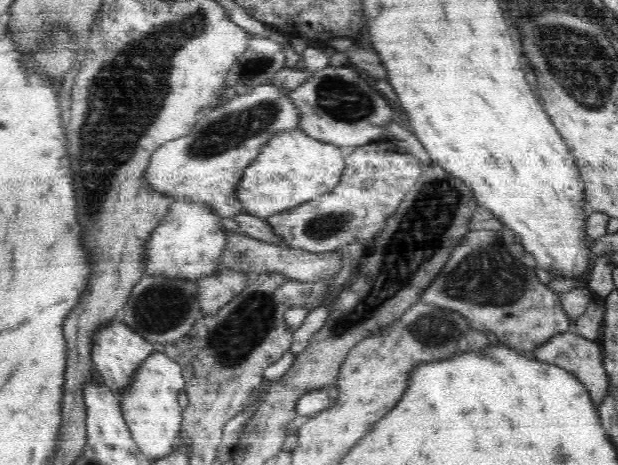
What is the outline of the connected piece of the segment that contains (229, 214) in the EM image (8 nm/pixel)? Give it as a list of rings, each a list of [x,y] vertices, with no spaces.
[[[273,81],[255,87],[250,93],[227,99],[215,110],[205,112],[191,134],[159,146],[145,171],[147,185],[167,198],[191,199],[213,209],[217,217],[233,219],[244,208],[236,190],[243,172],[255,163],[259,150],[279,132],[300,128],[301,113],[287,90]]]

